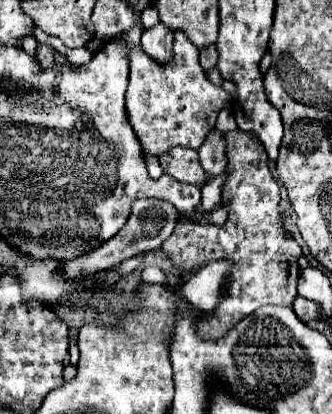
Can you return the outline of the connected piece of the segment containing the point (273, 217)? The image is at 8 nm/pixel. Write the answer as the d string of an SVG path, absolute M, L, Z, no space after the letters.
M228 131L226 155L228 155L228 181L222 187L222 199L230 205L230 215L224 225L194 225L190 219L180 219L174 233L162 243L162 249L176 267L190 271L198 263L214 261L220 257L232 259L234 269L230 271L232 283L228 287L226 299L218 305L214 315L198 325L198 335L204 339L218 339L228 333L228 329L242 317L250 315L260 307L260 303L292 305L296 297L296 283L300 275L298 257L302 253L294 239L284 237L282 217L278 211L280 187L268 169L268 157L258 143L256 135L250 131Z

